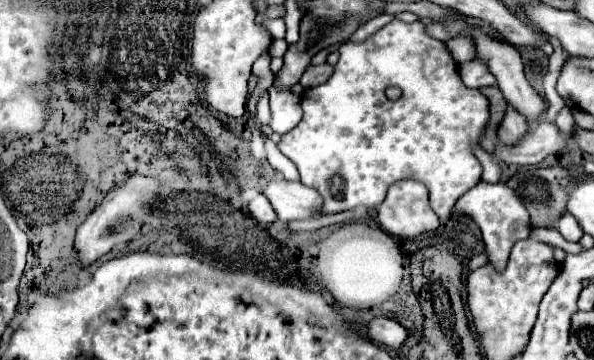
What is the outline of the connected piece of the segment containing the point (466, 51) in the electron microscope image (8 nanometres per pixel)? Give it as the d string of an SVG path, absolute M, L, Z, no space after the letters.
M459 36L459 38L453 38L453 40L449 40L447 42L447 46L449 46L449 50L453 52L453 56L455 56L455 60L459 62L459 64L463 64L463 62L469 62L469 60L475 60L477 58L477 48L475 48L475 42L469 38L469 36Z

